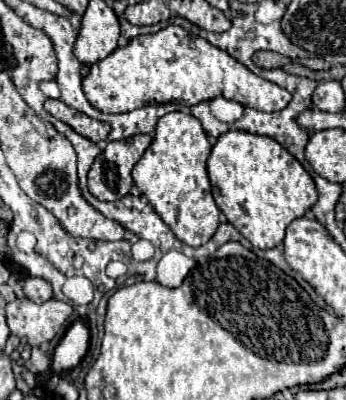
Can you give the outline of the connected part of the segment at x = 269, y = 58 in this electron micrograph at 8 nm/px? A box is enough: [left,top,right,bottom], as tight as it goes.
[254,51,290,69]

